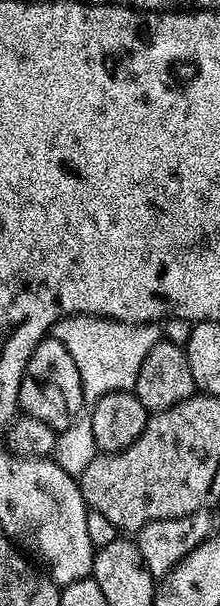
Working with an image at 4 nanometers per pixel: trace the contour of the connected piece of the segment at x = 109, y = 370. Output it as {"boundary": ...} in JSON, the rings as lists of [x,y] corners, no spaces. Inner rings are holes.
{"boundary":[[[65,316],[55,322],[51,336],[67,346],[75,362],[75,370],[79,370],[82,401],[91,406],[96,400],[103,398],[103,394],[133,389],[139,366],[143,366],[143,358],[151,354],[151,346],[163,339],[163,328],[157,322],[128,324],[108,320],[106,316]]]}

